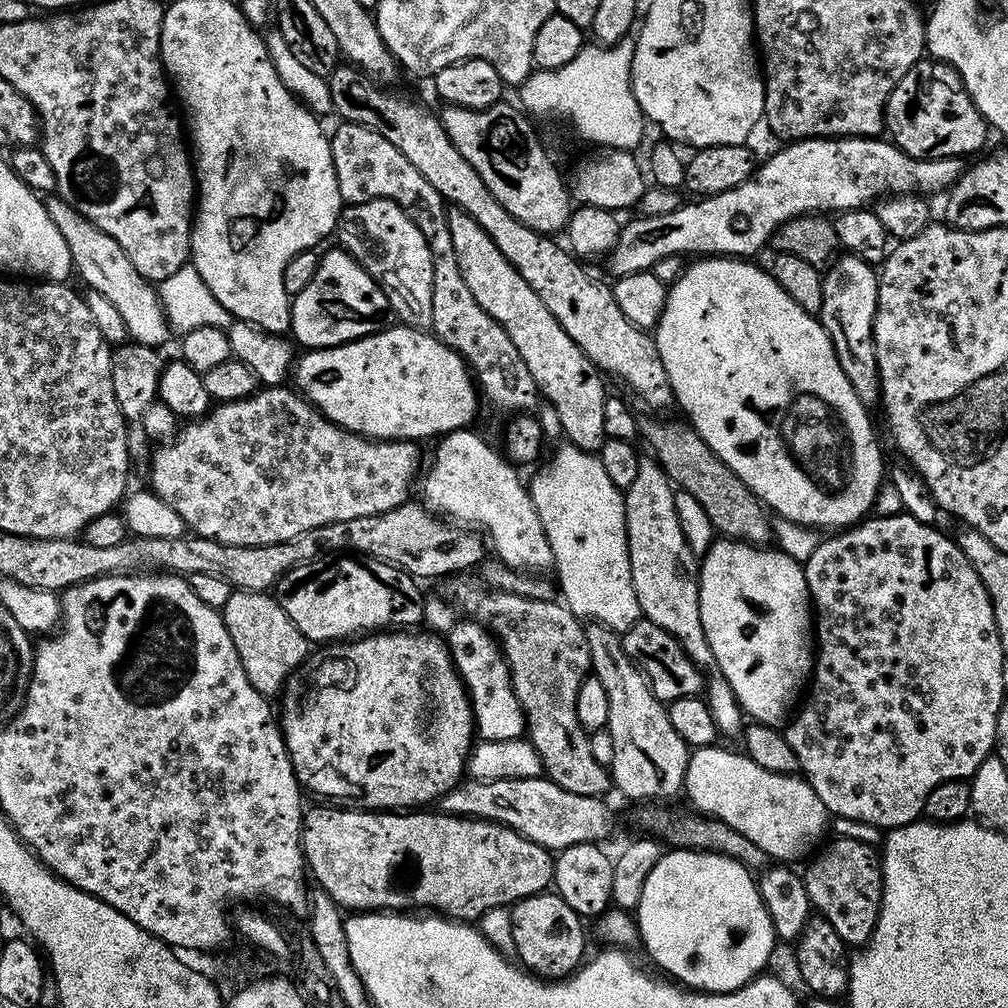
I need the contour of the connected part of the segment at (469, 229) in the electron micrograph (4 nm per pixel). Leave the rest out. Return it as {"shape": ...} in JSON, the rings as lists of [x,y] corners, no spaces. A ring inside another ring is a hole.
{"shape":[[[452,206],[447,209],[447,214],[450,243],[454,246],[454,258],[458,262],[462,282],[466,282],[470,294],[474,294],[478,301],[478,306],[482,306],[482,310],[486,310],[486,314],[490,314],[490,318],[494,318],[494,322],[498,322],[498,326],[502,326],[502,330],[510,334],[510,342],[514,342],[518,354],[522,354],[522,362],[526,362],[526,370],[530,370],[534,378],[537,393],[558,410],[567,443],[578,446],[584,452],[595,453],[606,439],[602,430],[602,406],[606,395],[605,377],[596,364],[590,362],[590,358],[586,358],[578,342],[574,342],[574,338],[570,338],[570,334],[562,330],[558,318],[554,318],[554,314],[546,310],[546,302],[542,302],[542,298],[538,298],[538,294],[530,290],[526,278],[522,278],[522,274],[518,274],[518,270],[514,270],[510,262],[506,262],[506,254],[502,254],[502,250],[494,246],[494,238],[490,238],[490,234],[486,234],[486,230],[482,230],[482,226],[478,226],[478,222],[474,222],[474,218],[466,214],[466,210]]]}

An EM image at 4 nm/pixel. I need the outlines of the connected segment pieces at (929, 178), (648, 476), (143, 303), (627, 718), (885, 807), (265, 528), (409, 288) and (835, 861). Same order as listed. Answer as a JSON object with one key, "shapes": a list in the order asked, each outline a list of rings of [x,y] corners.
{"shapes":[[[[811,136],[809,140],[794,140],[780,147],[784,148],[778,149],[765,164],[763,161],[751,178],[722,194],[693,199],[693,204],[681,203],[680,207],[675,208],[670,214],[637,215],[636,220],[630,221],[629,224],[627,221],[620,229],[618,242],[606,257],[613,277],[648,272],[654,266],[654,262],[671,256],[684,258],[687,257],[687,252],[696,252],[692,254],[703,254],[705,257],[752,258],[755,257],[752,256],[755,252],[762,251],[764,246],[766,248],[776,229],[790,219],[808,213],[828,214],[831,213],[831,208],[836,208],[837,213],[847,212],[849,208],[863,208],[889,194],[929,194],[928,192],[940,191],[943,193],[951,189],[962,171],[961,161],[957,157],[916,160],[884,138]]],[[[642,458],[638,462],[638,475],[628,488],[623,489],[623,493],[630,574],[643,619],[669,632],[704,673],[706,703],[717,733],[723,737],[739,737],[746,727],[746,716],[736,701],[730,682],[726,682],[722,670],[717,666],[702,630],[698,556],[692,553],[684,537],[684,528],[680,525],[680,512],[676,509],[677,489],[655,459]]],[[[52,198],[46,204],[54,226],[66,238],[66,246],[70,250],[70,258],[75,275],[81,276],[106,303],[112,304],[114,311],[120,315],[122,323],[128,327],[133,341],[138,344],[161,346],[168,340],[170,325],[164,307],[160,304],[159,291],[147,280],[126,258],[122,246],[110,238],[102,230],[98,230],[90,221],[85,220],[82,214],[75,212],[64,200]]],[[[595,622],[589,623],[584,629],[584,637],[588,643],[588,649],[590,650],[590,658],[592,659],[591,671],[602,682],[602,686],[606,690],[606,698],[610,698],[610,718],[608,719],[608,726],[606,729],[606,735],[612,739],[612,764],[610,763],[610,780],[624,796],[629,796],[632,800],[640,800],[639,802],[664,802],[667,801],[667,796],[680,796],[684,787],[684,775],[688,769],[688,758],[690,755],[690,746],[682,737],[678,734],[678,730],[674,730],[674,726],[670,726],[670,718],[668,717],[668,710],[665,701],[658,699],[654,693],[652,693],[652,687],[648,685],[648,680],[645,678],[644,673],[637,668],[636,663],[632,661],[626,654],[624,649],[624,642],[621,633],[616,632],[613,628],[608,628],[604,624],[598,624]]],[[[901,510],[897,516],[877,516],[873,515],[871,518],[865,519],[863,522],[849,527],[847,530],[837,531],[827,540],[821,539],[819,546],[814,550],[814,554],[810,554],[810,558],[803,561],[802,567],[804,570],[804,577],[808,583],[808,595],[810,603],[814,609],[814,640],[818,645],[818,651],[814,656],[814,675],[810,680],[810,689],[812,688],[812,697],[804,704],[804,709],[800,713],[797,711],[792,719],[787,721],[786,727],[783,729],[786,742],[790,742],[790,750],[794,750],[794,758],[798,758],[800,763],[800,772],[802,773],[808,785],[814,790],[814,794],[818,794],[818,798],[822,798],[822,806],[826,806],[826,810],[833,817],[841,816],[844,820],[857,820],[860,824],[873,824],[876,828],[884,828],[883,830],[891,830],[894,828],[901,828],[907,824],[915,824],[917,820],[921,819],[924,811],[924,802],[927,796],[942,783],[948,780],[965,780],[967,781],[978,770],[978,766],[982,766],[982,762],[988,755],[993,753],[996,747],[996,723],[998,722],[998,712],[1000,703],[1006,697],[1004,691],[1004,660],[1006,654],[999,648],[999,646],[992,646],[988,648],[956,648],[959,644],[964,644],[968,639],[972,639],[974,643],[980,644],[984,640],[984,635],[990,632],[990,628],[983,624],[983,620],[989,619],[992,603],[988,597],[986,586],[982,582],[982,578],[978,578],[978,574],[974,570],[974,566],[964,556],[964,551],[956,545],[955,539],[951,535],[943,536],[939,532],[939,527],[931,524],[923,524],[918,522],[918,518],[908,515],[907,512]]],[[[264,386],[255,392],[252,396],[247,396],[244,400],[225,400],[223,402],[217,403],[215,407],[209,411],[208,415],[201,416],[199,418],[193,419],[191,422],[177,431],[174,442],[164,442],[159,445],[160,448],[151,453],[150,461],[152,460],[152,485],[150,485],[151,491],[156,494],[156,496],[162,500],[166,505],[172,507],[178,512],[182,518],[185,529],[191,530],[195,535],[205,536],[210,538],[214,542],[219,544],[229,544],[230,546],[250,546],[251,548],[257,548],[258,546],[270,546],[271,544],[281,544],[286,542],[290,538],[298,538],[298,534],[306,534],[310,530],[314,530],[318,526],[326,526],[330,522],[346,522],[350,518],[366,518],[370,514],[382,514],[386,510],[394,510],[399,504],[405,503],[409,499],[408,491],[412,488],[412,483],[417,483],[418,477],[422,472],[422,464],[420,468],[420,448],[419,443],[413,442],[411,440],[374,440],[366,436],[359,436],[356,432],[351,432],[345,428],[339,428],[334,422],[330,422],[324,417],[323,412],[320,412],[317,408],[312,407],[307,400],[304,399],[303,395],[299,391],[293,390],[288,386]]],[[[392,200],[349,204],[341,211],[334,233],[339,247],[364,265],[386,294],[401,325],[428,330],[432,327],[432,255],[414,222]]],[[[830,840],[811,857],[812,865],[803,869],[804,885],[813,909],[838,930],[845,945],[863,946],[872,937],[884,893],[880,856],[860,840]]]]}

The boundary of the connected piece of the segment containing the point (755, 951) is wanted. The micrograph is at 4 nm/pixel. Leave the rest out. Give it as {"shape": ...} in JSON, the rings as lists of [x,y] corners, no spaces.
{"shape":[[[677,848],[663,853],[642,886],[640,904],[634,909],[638,936],[644,948],[673,981],[704,994],[733,992],[765,971],[778,937],[760,897],[753,873],[734,858],[717,852]]]}

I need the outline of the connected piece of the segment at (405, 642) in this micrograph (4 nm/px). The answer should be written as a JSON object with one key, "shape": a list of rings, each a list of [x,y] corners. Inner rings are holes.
{"shape":[[[380,630],[375,634],[364,634],[359,638],[349,639],[347,642],[332,642],[321,651],[325,652],[322,653],[317,660],[309,659],[307,661],[306,669],[308,668],[308,680],[314,687],[316,687],[316,700],[320,704],[299,704],[298,701],[292,700],[289,704],[284,704],[281,708],[278,708],[278,723],[280,731],[284,733],[284,744],[288,748],[292,769],[296,771],[296,781],[299,782],[301,789],[308,791],[309,788],[314,795],[320,796],[316,798],[323,798],[325,801],[331,802],[333,805],[346,808],[359,808],[361,810],[412,810],[417,806],[431,805],[428,804],[431,800],[439,801],[447,794],[447,792],[451,791],[452,788],[461,783],[462,777],[465,775],[468,767],[469,755],[474,747],[474,717],[472,715],[472,701],[468,698],[468,689],[464,687],[464,682],[460,678],[460,673],[456,671],[456,663],[452,661],[452,653],[446,643],[445,637],[432,630],[423,630],[424,632],[416,631],[420,630]]]}

